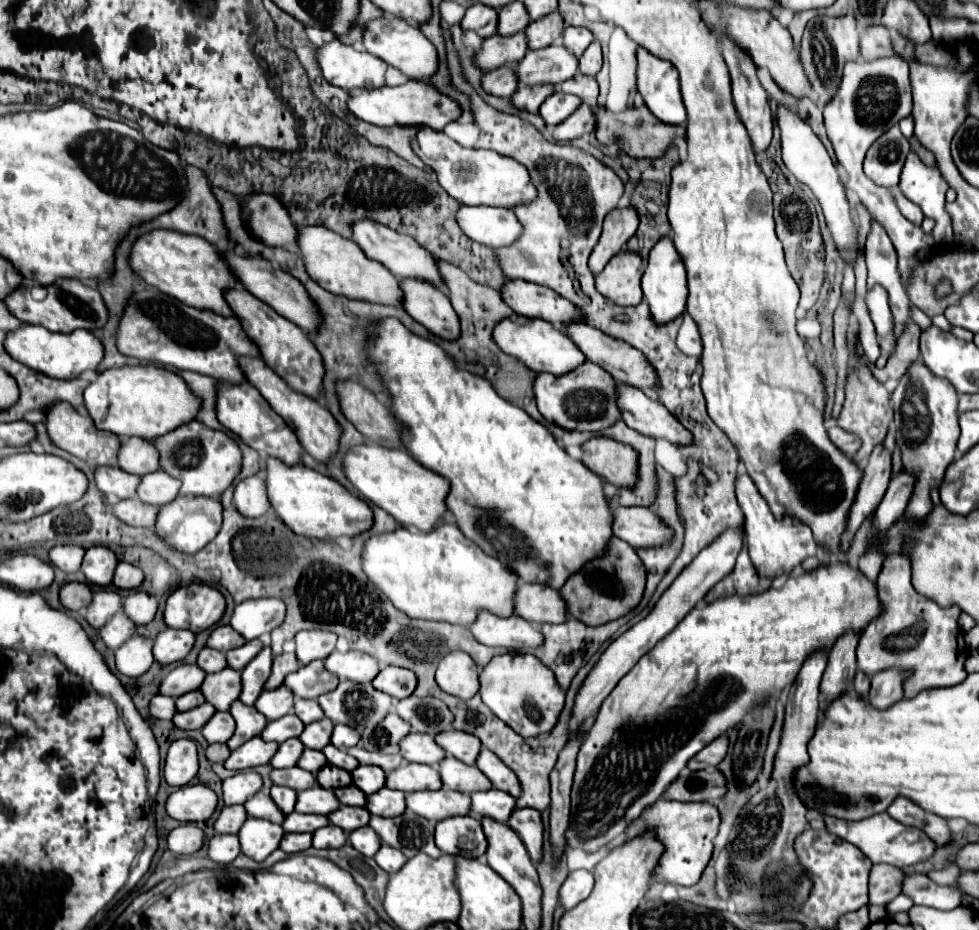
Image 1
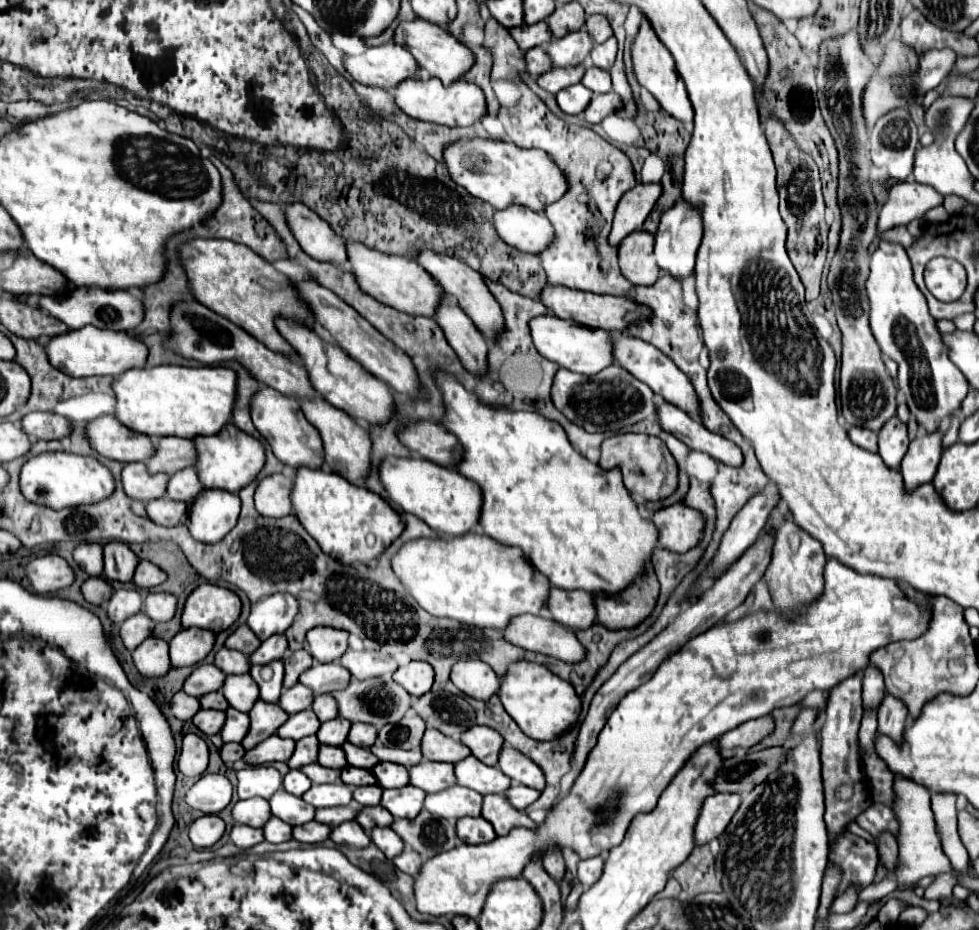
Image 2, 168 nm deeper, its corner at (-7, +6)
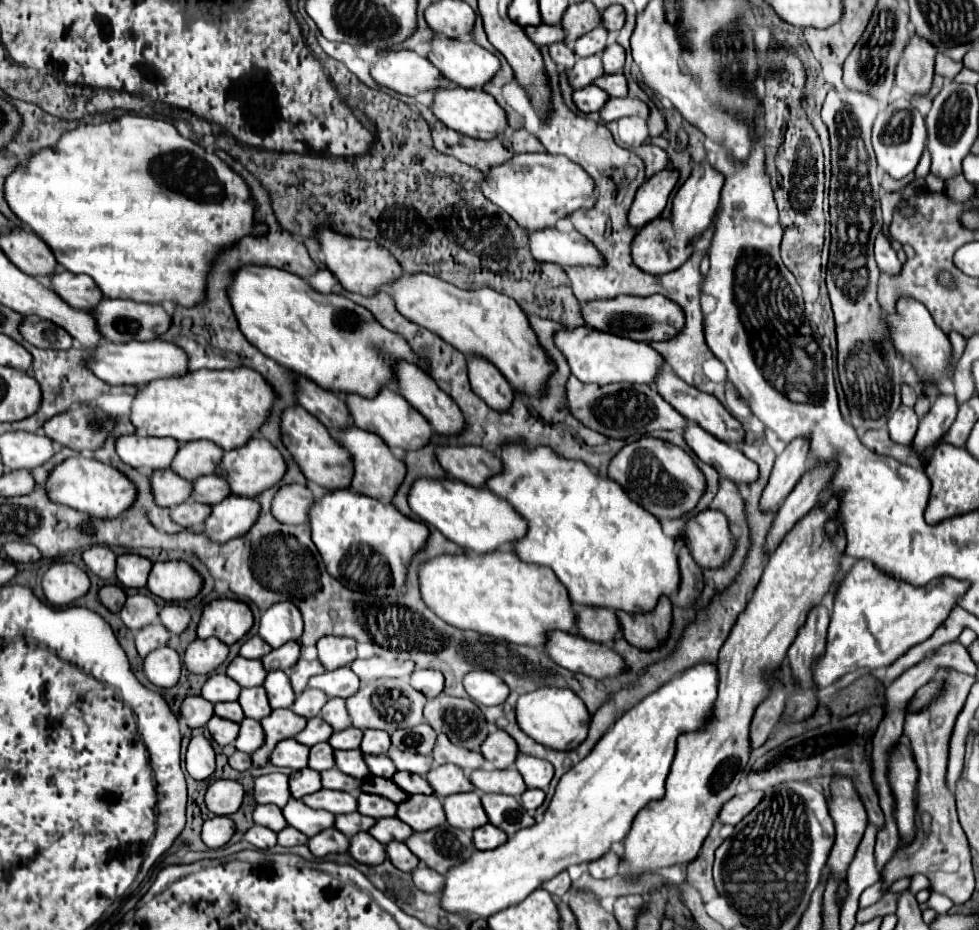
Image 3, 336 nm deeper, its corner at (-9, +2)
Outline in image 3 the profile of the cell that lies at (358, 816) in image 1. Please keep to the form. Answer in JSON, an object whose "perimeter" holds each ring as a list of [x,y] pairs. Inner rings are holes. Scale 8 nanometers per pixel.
{"perimeter":[[[381,818],[369,830],[369,834],[373,838],[377,838],[381,844],[389,844],[393,840],[405,842],[405,838],[409,838],[409,834],[413,834],[413,828],[405,826],[405,822],[401,822],[399,818]]]}

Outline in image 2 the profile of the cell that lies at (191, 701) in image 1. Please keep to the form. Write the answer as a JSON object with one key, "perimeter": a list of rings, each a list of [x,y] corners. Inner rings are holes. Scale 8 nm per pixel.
{"perimeter":[[[209,692],[209,694],[203,694],[199,696],[199,702],[201,702],[201,708],[217,708],[217,710],[227,710],[227,700],[223,698],[221,692]]]}

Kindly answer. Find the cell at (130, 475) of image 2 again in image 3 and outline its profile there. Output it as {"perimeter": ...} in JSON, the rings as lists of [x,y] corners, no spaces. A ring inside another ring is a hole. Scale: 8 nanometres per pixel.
{"perimeter":[[[171,468],[155,470],[151,474],[151,484],[153,484],[155,502],[167,508],[173,508],[185,500],[189,502],[189,492],[193,492],[193,482],[181,478],[179,474],[173,474]]]}

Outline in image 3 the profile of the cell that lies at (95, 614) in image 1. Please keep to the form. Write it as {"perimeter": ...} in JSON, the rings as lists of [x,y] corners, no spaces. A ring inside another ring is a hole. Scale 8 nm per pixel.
{"perimeter":[[[135,594],[135,596],[127,598],[119,616],[127,628],[141,630],[141,626],[149,626],[153,622],[159,622],[159,608],[151,596]]]}

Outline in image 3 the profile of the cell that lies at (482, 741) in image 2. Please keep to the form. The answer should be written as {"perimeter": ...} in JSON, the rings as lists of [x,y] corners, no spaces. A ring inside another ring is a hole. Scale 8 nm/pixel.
{"perimeter":[[[495,730],[481,744],[481,754],[485,756],[487,762],[495,762],[493,768],[505,770],[505,768],[511,768],[513,762],[517,760],[519,748],[517,748],[517,742],[505,730]]]}

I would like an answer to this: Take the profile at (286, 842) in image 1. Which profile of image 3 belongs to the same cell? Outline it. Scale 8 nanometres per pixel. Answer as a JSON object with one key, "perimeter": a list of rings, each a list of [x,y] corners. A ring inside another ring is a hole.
{"perimeter":[[[329,828],[329,830],[323,830],[317,836],[309,838],[307,846],[313,852],[313,856],[325,858],[327,854],[343,854],[343,852],[347,852],[349,838],[345,834],[341,834],[337,828]]]}

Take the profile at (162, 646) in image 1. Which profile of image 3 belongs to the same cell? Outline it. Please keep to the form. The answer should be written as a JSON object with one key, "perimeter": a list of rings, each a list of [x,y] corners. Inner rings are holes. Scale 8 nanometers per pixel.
{"perimeter":[[[197,638],[187,648],[183,662],[185,662],[187,670],[193,674],[211,674],[227,660],[227,656],[229,656],[229,648],[221,640],[217,640],[217,638],[199,640]]]}

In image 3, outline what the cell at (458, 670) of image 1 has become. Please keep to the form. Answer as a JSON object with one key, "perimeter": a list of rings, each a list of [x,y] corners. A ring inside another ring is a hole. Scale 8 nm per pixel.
{"perimeter":[[[477,670],[467,674],[463,684],[471,700],[483,706],[499,706],[509,696],[509,686],[499,676],[487,670]]]}

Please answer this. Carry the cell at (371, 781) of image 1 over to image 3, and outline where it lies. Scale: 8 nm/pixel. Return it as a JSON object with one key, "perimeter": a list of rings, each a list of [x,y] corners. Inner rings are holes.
{"perimeter":[[[397,772],[393,776],[393,782],[405,790],[407,794],[433,794],[433,790],[429,790],[429,782],[425,782],[425,778],[417,776],[417,774],[405,774],[405,772]]]}

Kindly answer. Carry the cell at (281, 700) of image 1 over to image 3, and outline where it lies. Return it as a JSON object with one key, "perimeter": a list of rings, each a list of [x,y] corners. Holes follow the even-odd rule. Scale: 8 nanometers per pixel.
{"perimeter":[[[307,688],[301,696],[297,696],[295,704],[293,704],[293,712],[303,716],[303,718],[315,718],[319,716],[321,708],[327,704],[327,696],[321,692],[321,690],[315,690],[315,688]]]}

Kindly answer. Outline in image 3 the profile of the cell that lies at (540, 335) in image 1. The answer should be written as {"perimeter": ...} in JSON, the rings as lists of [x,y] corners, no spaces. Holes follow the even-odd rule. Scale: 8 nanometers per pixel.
{"perimeter":[[[591,326],[561,330],[555,334],[555,342],[559,350],[565,354],[573,376],[577,376],[581,382],[595,382],[595,384],[631,382],[631,384],[653,386],[657,374],[665,366],[665,360],[661,360],[661,354],[649,342],[633,342],[629,338],[593,330]]]}

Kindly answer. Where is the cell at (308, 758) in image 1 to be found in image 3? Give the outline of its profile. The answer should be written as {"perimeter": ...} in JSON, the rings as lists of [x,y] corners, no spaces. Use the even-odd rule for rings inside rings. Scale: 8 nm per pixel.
{"perimeter":[[[337,750],[335,752],[335,762],[337,768],[357,780],[369,776],[369,768],[365,766],[365,760],[361,758],[361,750]]]}

